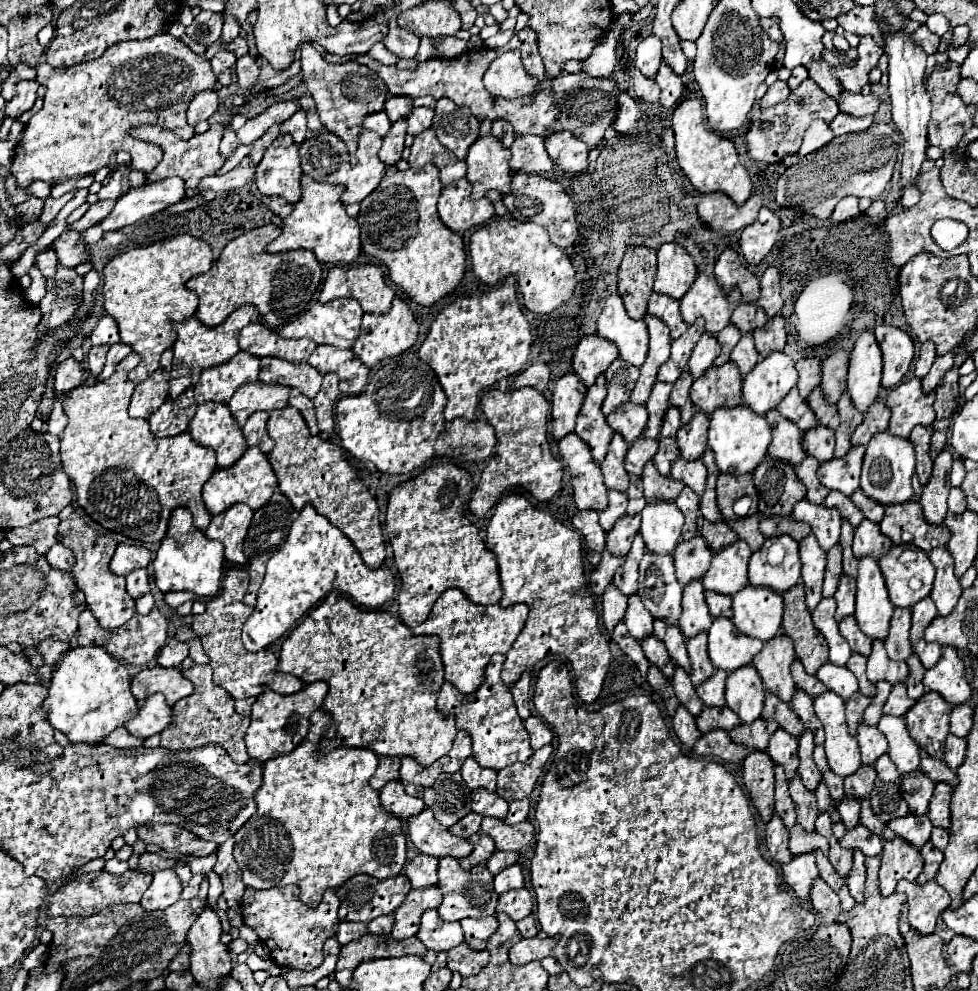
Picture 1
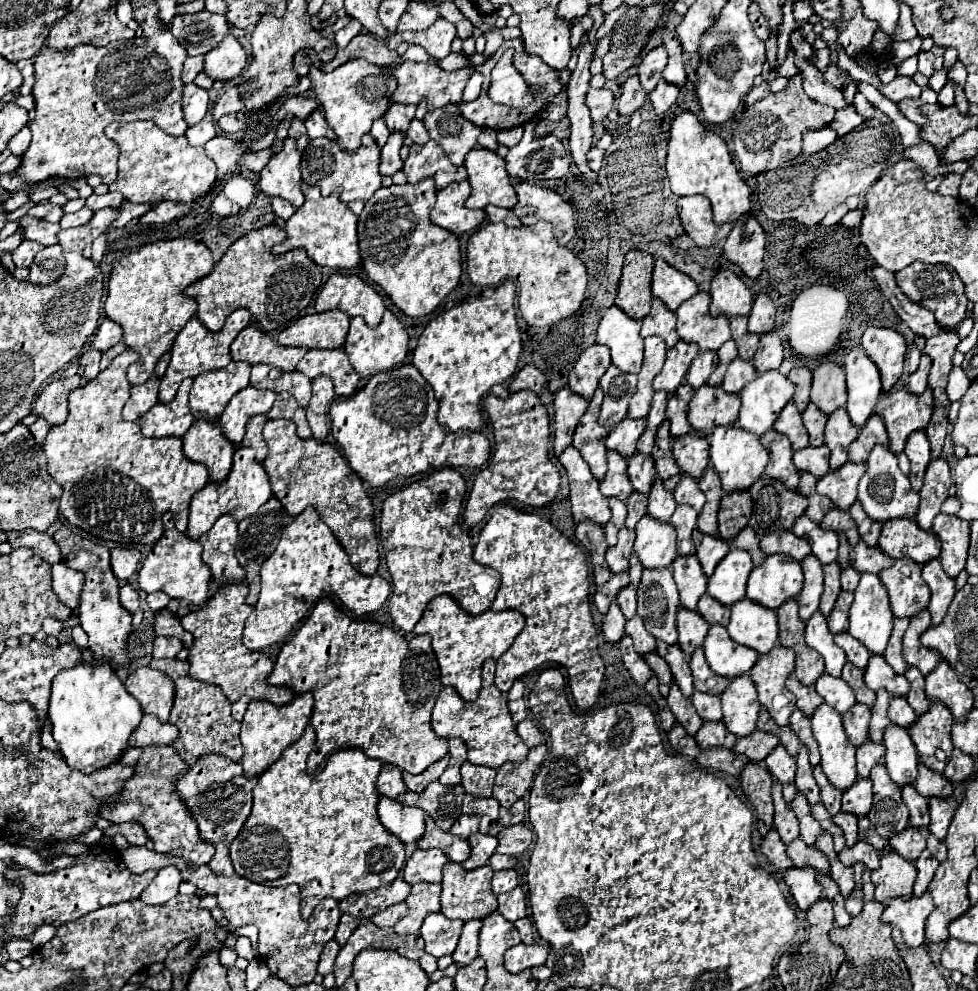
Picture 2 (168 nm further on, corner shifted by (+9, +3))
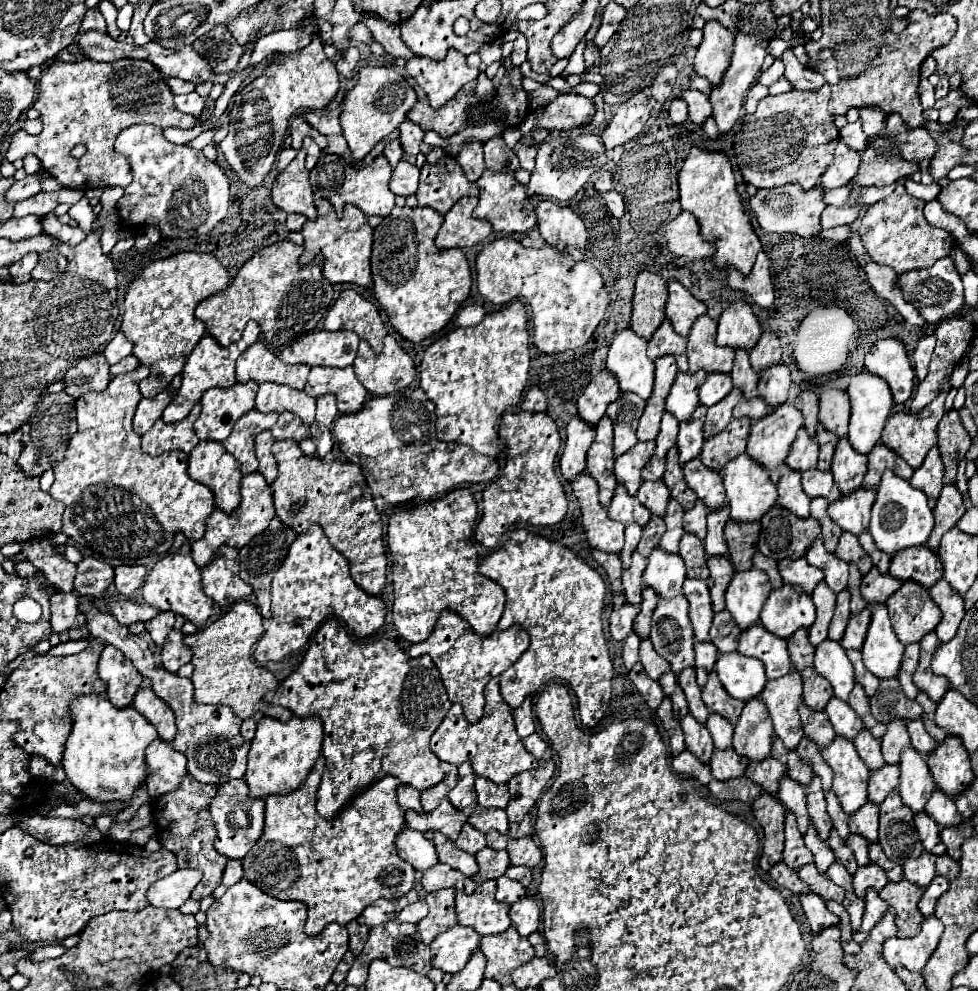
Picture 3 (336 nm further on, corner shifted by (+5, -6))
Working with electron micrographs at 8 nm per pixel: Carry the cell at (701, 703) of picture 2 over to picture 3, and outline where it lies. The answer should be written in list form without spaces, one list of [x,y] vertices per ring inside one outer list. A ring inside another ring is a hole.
[[[711,715],[707,721],[707,729],[715,741],[717,749],[731,749],[733,747],[733,725],[719,715]]]

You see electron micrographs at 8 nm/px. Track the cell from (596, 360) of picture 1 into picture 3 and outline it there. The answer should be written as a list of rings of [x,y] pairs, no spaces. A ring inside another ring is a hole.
[[[605,369],[597,377],[591,379],[585,393],[579,397],[579,401],[577,401],[579,417],[585,423],[589,423],[591,427],[595,427],[599,423],[599,419],[605,415],[607,407],[613,401],[617,401],[617,397],[619,397],[617,379],[613,379],[613,375],[609,375],[609,371]]]

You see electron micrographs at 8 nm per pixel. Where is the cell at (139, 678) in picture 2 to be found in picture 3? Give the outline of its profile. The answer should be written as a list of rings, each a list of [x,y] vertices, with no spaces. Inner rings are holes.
[[[141,687],[135,695],[133,707],[157,729],[159,739],[165,739],[167,743],[171,743],[177,735],[177,727],[175,727],[175,715],[173,711],[153,693],[151,687]]]

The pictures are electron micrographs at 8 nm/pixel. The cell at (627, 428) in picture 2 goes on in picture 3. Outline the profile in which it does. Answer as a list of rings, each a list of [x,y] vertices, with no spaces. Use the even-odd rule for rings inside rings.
[[[637,443],[629,455],[621,455],[621,459],[615,459],[615,477],[617,483],[625,485],[629,495],[635,495],[641,487],[641,471],[647,465],[647,461],[653,457],[655,445],[653,443]]]

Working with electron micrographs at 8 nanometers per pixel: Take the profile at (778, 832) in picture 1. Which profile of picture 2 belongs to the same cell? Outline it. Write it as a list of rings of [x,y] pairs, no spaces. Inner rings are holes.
[[[771,828],[765,838],[763,838],[763,844],[761,844],[761,852],[779,868],[779,870],[785,870],[785,868],[791,868],[793,862],[789,860],[789,856],[785,854],[785,844],[781,842],[779,834],[775,832],[775,828]]]

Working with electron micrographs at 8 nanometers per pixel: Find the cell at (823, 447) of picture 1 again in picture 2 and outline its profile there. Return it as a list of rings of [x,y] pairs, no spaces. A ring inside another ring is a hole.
[[[805,446],[793,452],[793,462],[797,470],[809,470],[813,476],[821,478],[821,474],[829,472],[829,448],[823,446]]]

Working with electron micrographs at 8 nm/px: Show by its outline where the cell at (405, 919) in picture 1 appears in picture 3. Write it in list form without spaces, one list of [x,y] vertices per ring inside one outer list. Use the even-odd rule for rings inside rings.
[[[441,889],[437,893],[429,893],[425,897],[429,905],[429,915],[419,921],[419,939],[421,943],[429,943],[443,931],[457,925],[457,913],[455,913],[455,891],[453,889]]]

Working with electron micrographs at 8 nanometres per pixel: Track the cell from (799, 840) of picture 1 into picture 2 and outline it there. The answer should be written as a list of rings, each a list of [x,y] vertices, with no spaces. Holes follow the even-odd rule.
[[[795,838],[791,844],[787,844],[787,856],[799,868],[811,866],[815,870],[821,870],[821,872],[829,874],[829,862],[827,862],[825,854],[821,854],[821,850],[817,850],[817,846],[805,844],[801,838]]]

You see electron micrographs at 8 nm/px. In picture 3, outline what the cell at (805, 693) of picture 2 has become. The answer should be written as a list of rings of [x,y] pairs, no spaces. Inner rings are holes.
[[[801,705],[799,707],[799,715],[801,715],[801,723],[803,723],[803,733],[807,739],[811,739],[813,743],[817,743],[819,749],[825,749],[827,745],[833,743],[833,739],[837,737],[829,717],[825,713],[817,715],[815,711],[809,711],[809,707]]]

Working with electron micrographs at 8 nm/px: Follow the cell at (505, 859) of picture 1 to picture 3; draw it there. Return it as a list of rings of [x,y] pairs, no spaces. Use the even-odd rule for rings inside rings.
[[[509,867],[509,873],[505,873],[509,879],[519,881],[521,885],[529,885],[531,883],[531,869],[529,867]]]

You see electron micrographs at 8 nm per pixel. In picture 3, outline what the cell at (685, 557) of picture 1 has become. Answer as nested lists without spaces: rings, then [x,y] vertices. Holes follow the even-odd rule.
[[[687,579],[683,593],[691,605],[689,617],[693,621],[695,639],[697,641],[711,641],[709,627],[713,621],[713,609],[711,609],[711,597],[709,597],[707,583],[701,583],[701,579]]]

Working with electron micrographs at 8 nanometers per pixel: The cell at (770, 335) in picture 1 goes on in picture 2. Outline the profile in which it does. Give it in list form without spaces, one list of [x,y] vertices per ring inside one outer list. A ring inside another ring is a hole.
[[[775,330],[765,332],[759,336],[759,348],[753,356],[753,366],[757,368],[757,372],[765,372],[765,370],[777,370],[781,366],[783,360],[783,346],[779,336],[775,334]]]

